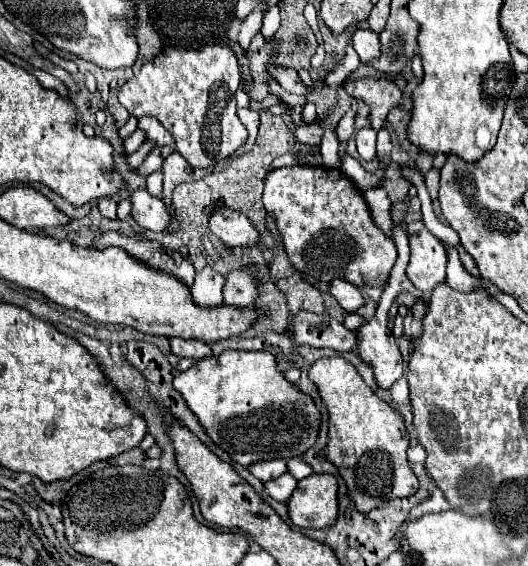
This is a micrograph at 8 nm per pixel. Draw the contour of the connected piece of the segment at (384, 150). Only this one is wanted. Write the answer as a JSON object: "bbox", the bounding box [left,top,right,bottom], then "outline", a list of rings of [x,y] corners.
{"bbox":[378,126,390,164],"outline":[[[386,126],[378,130],[378,158],[384,160],[386,164],[390,162],[390,136]]]}

